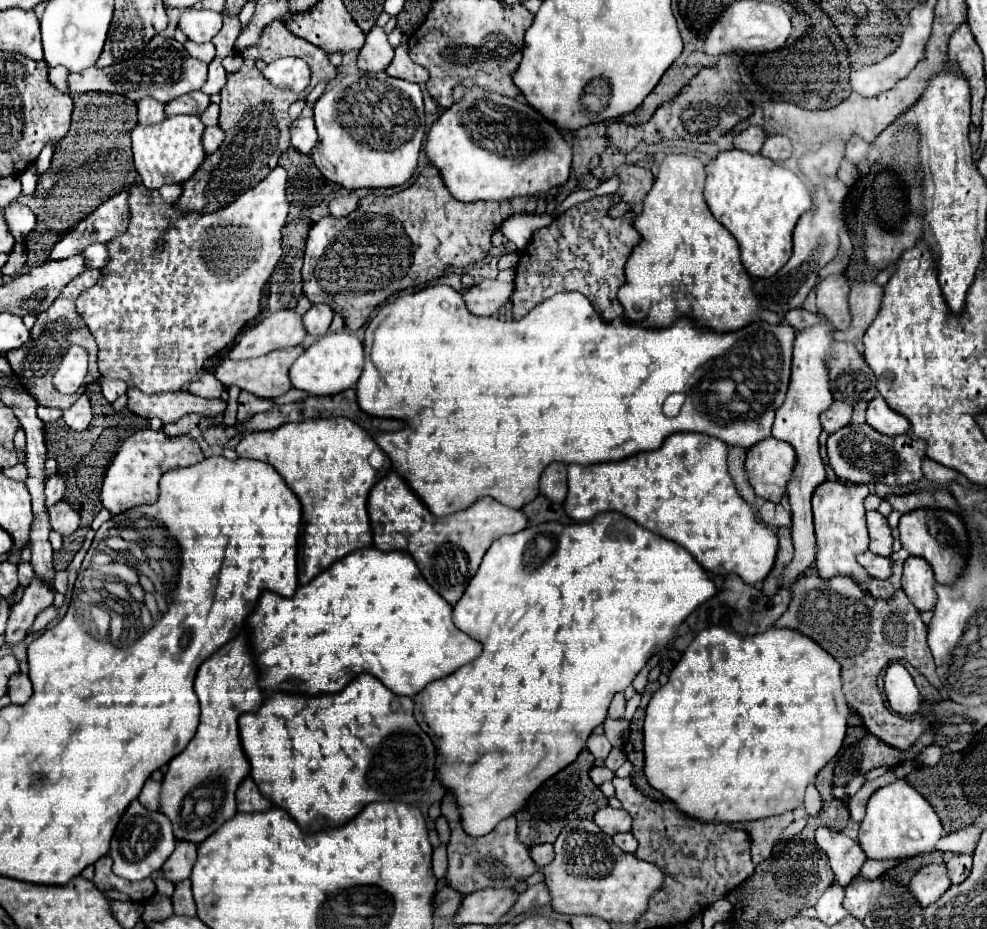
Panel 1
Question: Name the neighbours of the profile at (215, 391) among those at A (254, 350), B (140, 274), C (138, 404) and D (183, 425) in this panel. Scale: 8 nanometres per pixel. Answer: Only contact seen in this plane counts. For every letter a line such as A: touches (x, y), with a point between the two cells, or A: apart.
A: apart
B: touches (196, 378)
C: touches (202, 396)
D: apart

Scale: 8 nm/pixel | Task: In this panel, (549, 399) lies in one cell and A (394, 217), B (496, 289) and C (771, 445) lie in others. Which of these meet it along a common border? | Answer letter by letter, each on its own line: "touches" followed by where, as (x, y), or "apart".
A: touches (379, 306)
B: touches (473, 313)
C: touches (759, 441)

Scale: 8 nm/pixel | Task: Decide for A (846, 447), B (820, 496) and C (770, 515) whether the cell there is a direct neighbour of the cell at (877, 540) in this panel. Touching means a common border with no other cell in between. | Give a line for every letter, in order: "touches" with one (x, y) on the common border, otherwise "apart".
A: apart
B: touches (867, 530)
C: apart

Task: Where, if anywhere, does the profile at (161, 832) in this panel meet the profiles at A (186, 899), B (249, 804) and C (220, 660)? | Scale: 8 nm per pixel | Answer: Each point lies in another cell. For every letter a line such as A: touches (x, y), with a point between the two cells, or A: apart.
A: apart
B: apart
C: touches (169, 824)

